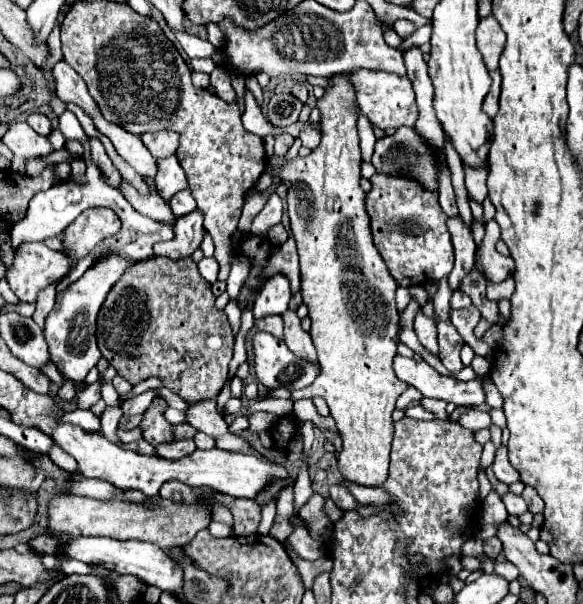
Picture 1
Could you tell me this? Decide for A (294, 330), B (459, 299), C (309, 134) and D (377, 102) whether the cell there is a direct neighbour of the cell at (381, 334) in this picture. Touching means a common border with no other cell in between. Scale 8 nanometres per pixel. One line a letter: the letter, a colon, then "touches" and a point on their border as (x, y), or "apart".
A: touches (313, 345)
B: apart
C: touches (320, 137)
D: touches (356, 92)

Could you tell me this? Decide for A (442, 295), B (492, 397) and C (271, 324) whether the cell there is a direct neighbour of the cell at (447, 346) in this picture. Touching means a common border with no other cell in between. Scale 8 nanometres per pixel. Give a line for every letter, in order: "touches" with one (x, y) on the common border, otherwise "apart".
A: touches (443, 320)
B: apart
C: apart

